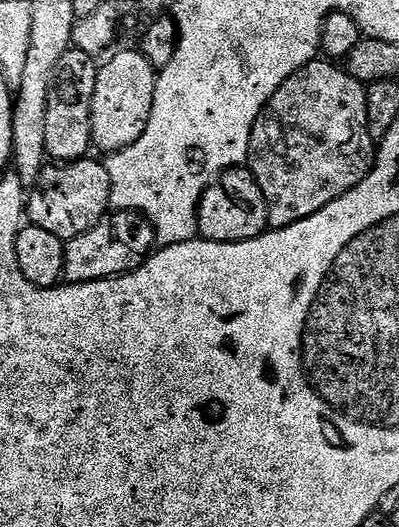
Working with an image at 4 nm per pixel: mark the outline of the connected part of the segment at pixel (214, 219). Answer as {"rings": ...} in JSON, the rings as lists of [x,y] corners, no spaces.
{"rings":[[[247,169],[223,171],[219,179],[205,189],[196,216],[199,238],[209,239],[211,243],[241,243],[269,230],[266,197]]]}

